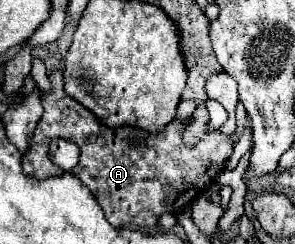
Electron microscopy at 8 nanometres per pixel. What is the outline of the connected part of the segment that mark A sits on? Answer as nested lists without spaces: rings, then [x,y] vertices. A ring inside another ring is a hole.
[[[53,71],[49,75],[49,81],[51,91],[47,93],[41,91],[29,75],[25,77],[21,91],[17,93],[17,101],[23,101],[27,99],[27,95],[37,93],[45,107],[43,117],[37,123],[37,131],[29,141],[29,149],[21,157],[23,171],[37,179],[61,175],[61,167],[47,157],[47,145],[61,137],[73,141],[75,145],[79,145],[81,155],[79,163],[71,169],[71,175],[77,175],[91,189],[113,227],[153,227],[161,213],[179,213],[197,195],[201,195],[209,183],[217,179],[233,151],[233,143],[229,141],[229,137],[221,135],[219,131],[211,131],[209,127],[197,147],[185,147],[181,141],[181,131],[189,123],[189,119],[175,119],[157,135],[149,135],[147,131],[141,131],[137,127],[109,129],[99,123],[91,111],[65,95],[61,71]]]

